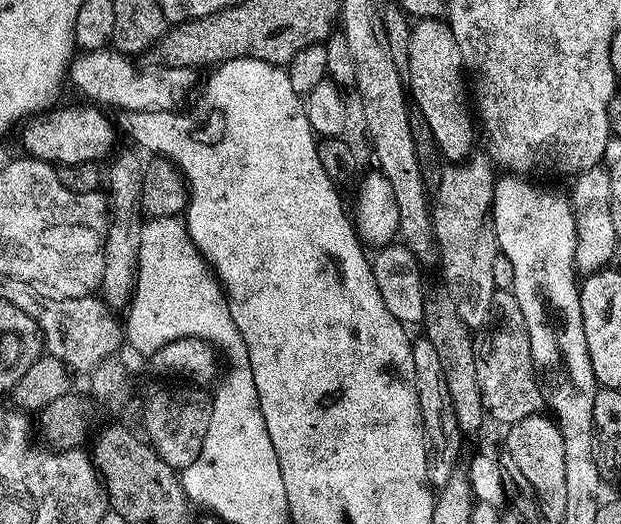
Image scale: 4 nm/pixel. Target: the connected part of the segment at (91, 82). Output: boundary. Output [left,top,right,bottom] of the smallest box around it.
[67,47,194,111]

